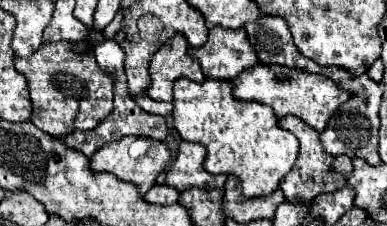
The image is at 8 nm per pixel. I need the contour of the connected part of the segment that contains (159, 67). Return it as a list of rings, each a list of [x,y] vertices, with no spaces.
[[[174,35],[164,43],[150,59],[150,87],[144,91],[154,101],[172,101],[172,85],[178,77],[188,77],[190,81],[202,83],[204,75],[194,57],[188,57],[188,43],[182,35]]]

